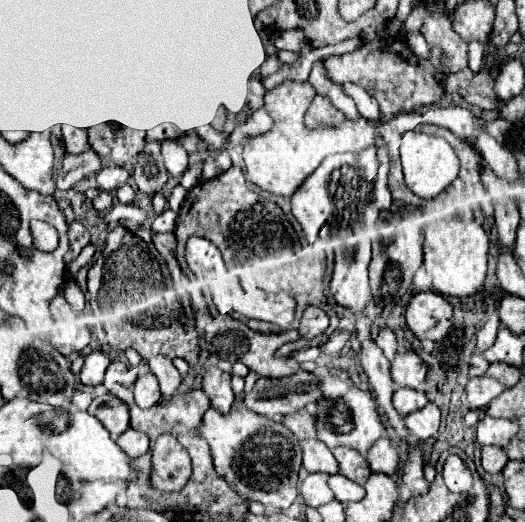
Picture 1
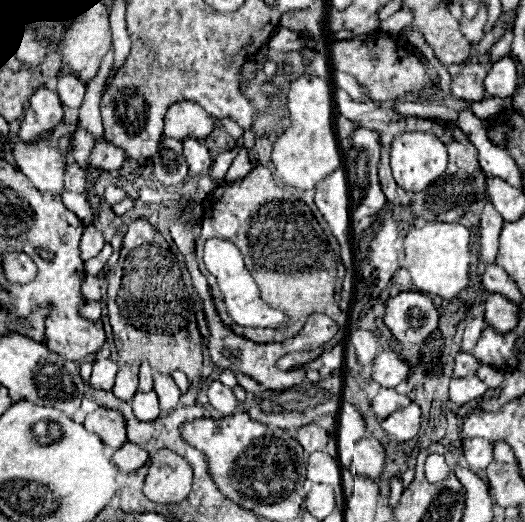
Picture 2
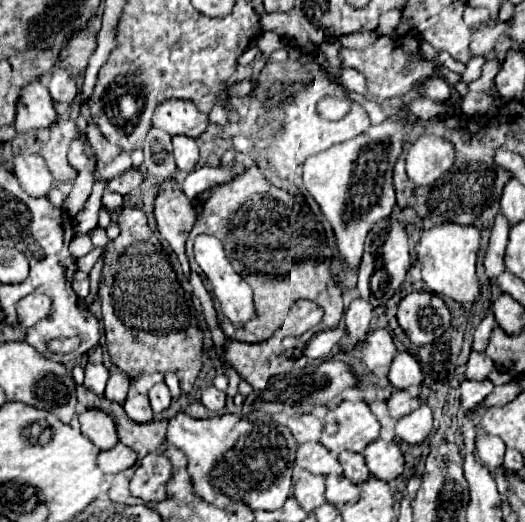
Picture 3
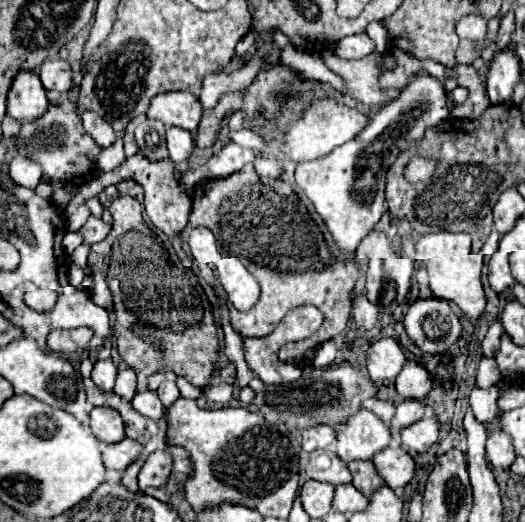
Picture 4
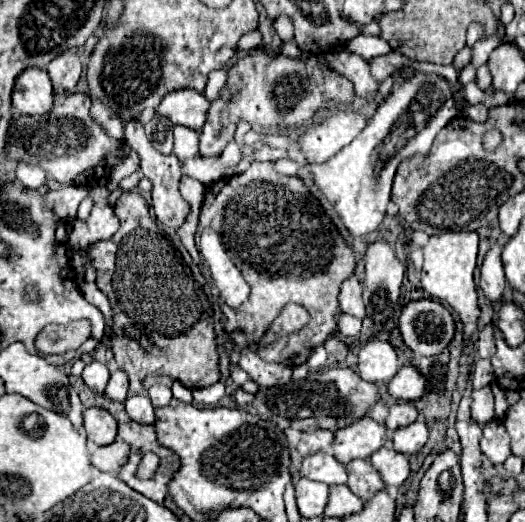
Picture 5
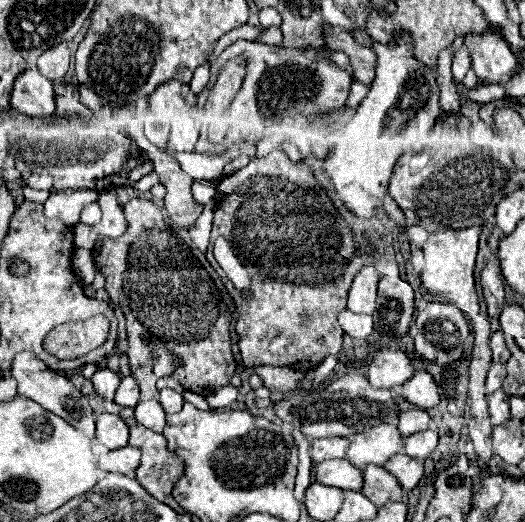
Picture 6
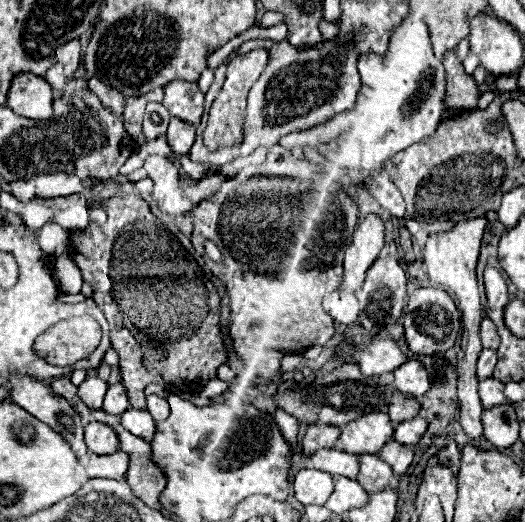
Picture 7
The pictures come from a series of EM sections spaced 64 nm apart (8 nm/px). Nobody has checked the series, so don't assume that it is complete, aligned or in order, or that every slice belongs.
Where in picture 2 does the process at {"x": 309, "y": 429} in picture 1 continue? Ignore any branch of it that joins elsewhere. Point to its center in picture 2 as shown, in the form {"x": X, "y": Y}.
{"x": 312, "y": 438}

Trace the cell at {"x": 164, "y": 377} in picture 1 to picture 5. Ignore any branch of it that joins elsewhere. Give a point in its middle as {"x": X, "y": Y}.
{"x": 161, "y": 396}

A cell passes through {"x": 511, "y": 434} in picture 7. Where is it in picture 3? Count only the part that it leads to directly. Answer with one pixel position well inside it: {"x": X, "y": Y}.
{"x": 490, "y": 449}

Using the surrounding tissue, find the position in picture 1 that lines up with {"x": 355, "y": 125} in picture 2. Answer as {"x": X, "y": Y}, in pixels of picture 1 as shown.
{"x": 361, "y": 136}

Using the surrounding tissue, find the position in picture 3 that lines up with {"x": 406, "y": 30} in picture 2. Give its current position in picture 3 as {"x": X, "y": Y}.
{"x": 422, "y": 29}

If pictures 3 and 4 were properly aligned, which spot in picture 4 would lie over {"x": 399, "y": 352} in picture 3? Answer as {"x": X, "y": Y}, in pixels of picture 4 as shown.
{"x": 405, "y": 359}

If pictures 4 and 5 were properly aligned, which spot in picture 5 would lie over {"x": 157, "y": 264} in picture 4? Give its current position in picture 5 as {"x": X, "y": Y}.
{"x": 164, "y": 264}

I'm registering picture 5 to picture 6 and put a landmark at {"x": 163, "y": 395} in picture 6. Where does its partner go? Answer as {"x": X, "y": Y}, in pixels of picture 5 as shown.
{"x": 152, "y": 391}

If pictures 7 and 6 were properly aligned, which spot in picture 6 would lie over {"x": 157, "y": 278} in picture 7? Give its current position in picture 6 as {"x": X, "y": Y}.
{"x": 171, "y": 285}

